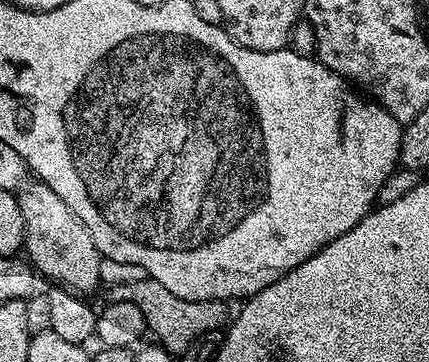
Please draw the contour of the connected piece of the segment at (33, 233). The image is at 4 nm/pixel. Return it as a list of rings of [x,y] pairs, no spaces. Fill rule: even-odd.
[[[40,180],[34,183],[34,186],[26,185],[19,194],[25,221],[24,253],[29,253],[28,261],[38,275],[46,274],[51,281],[57,282],[53,284],[58,287],[81,296],[89,296],[101,282],[102,257],[97,251],[95,240],[79,220],[79,216],[75,216],[75,212],[71,212],[71,208],[67,208],[67,204],[59,200],[59,196],[55,196],[53,189]]]

